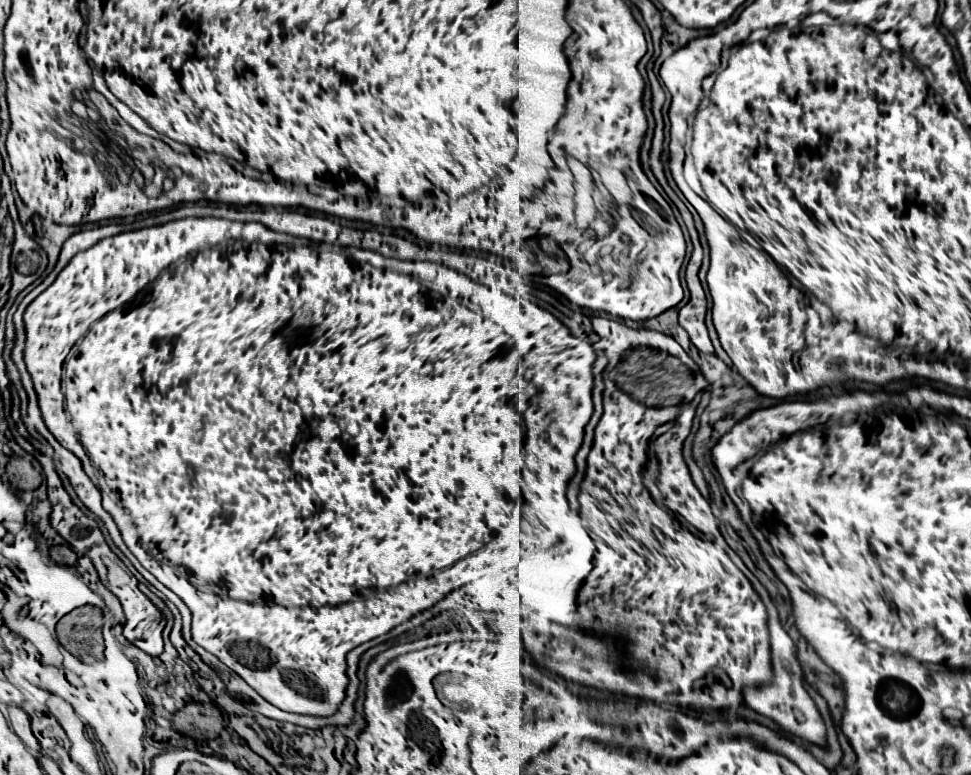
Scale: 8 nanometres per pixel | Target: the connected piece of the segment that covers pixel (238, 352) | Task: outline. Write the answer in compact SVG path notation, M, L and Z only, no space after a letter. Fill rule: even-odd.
M188 217L188 219L178 219L178 221L170 221L170 223L164 223L164 225L156 225L156 227L148 227L148 229L138 229L138 231L130 231L130 233L120 233L120 235L114 235L114 237L106 237L106 239L102 239L102 241L98 241L98 243L96 243L96 245L94 245L94 247L90 247L90 249L86 249L86 251L82 251L82 253L78 253L78 255L74 255L74 261L70 261L70 263L68 263L68 265L66 265L66 267L64 267L64 269L62 269L62 271L60 271L60 275L58 275L58 277L56 277L56 281L54 281L54 283L52 283L52 285L50 285L50 287L48 287L48 289L46 289L46 291L42 291L42 293L40 293L40 295L38 295L38 297L36 297L36 299L34 299L34 301L32 301L32 303L30 303L30 305L28 305L28 307L26 307L26 311L24 311L24 327L26 327L26 347L24 347L24 363L26 363L26 369L28 369L28 373L30 373L30 377L32 377L32 383L34 383L34 389L36 389L36 395L38 395L38 405L40 405L40 411L42 411L42 419L44 419L44 423L46 423L46 427L48 427L48 429L50 429L50 433L52 433L52 435L54 435L54 437L56 437L56 441L58 441L58 443L60 443L60 445L62 445L62 447L66 447L66 449L68 449L68 451L72 451L72 453L74 453L74 455L76 455L76 457L78 457L78 459L80 459L80 463L82 463L82 469L84 469L84 471L86 471L86 475L88 475L88 477L90 477L90 479L92 479L92 483L96 483L96 487L98 487L98 489L100 489L100 493L102 493L102 503L104 503L104 509L106 509L106 511L108 511L108 513L110 513L110 515L112 515L112 519L114 519L114 521L116 521L116 525L118 525L118 529L120 529L120 533L122 533L122 537L124 537L124 543L126 543L126 545L128 545L128 549L130 549L130 551L132 551L132 555L134 555L134 557L136 557L136 559L138 559L138 561L140 561L140 563L142 563L142 567L144 567L144 569L148 569L148 571L150 571L150 573L152 573L152 575L154 575L154 577L156 577L156 579L158 579L158 581L160 581L160 583L162 583L162 585L166 585L166 587L168 587L168 589L170 589L170 591L174 591L174 593L176 593L176 595L178 595L178 597L180 597L180 599L182 599L182 601L184 601L184 603L186 603L186 605L188 605L188 609L190 609L190 611L192 611L192 617L194 617L194 619L192 619L192 637L194 637L194 641L196 641L196 643L198 643L198 645L200 645L200 647L204 647L204 649L206 649L206 651L210 651L210 653L214 653L214 655L216 655L216 657L218 657L218 659L220 659L220 661L222 661L222 663L224 663L224 665L226 665L226 667L230 667L230 669L232 669L232 671L234 671L234 673L238 673L238 675L240 675L240 677L242 677L242 679L244 679L244 681L246 681L246 683L248 683L248 685L250 685L250 687L252 687L252 689L256 689L256 691L258 691L258 693L260 693L260 695L262 695L262 697L264 697L264 699L268 699L268 701L270 701L270 703L272 703L272 705L276 705L276 707L280 707L280 709L284 709L284 711L292 711L292 713L308 713L308 715L322 715L322 717L324 717L324 715L332 715L332 713L334 713L334 711L336 711L336 709L338 709L338 705L340 705L340 703L342 703L342 699L344 699L344 695L346 695L346 685L348 685L348 677L346 677L346 669L347 669L347 666L346 666L346 653L348 653L348 651L352 651L352 649L354 649L354 647L358 647L358 645L360 645L360 643L366 643L366 641L370 641L370 639L374 639L374 637L380 637L380 635L384 635L384 633L388 633L388 631L390 631L390 629L394 629L394 627L396 627L396 625L400 625L400 623L404 623L404 621L408 621L408 619L410 619L410 617L414 617L414 615L418 615L418 613L420 613L420 611L424 611L424 609L428 609L428 607L432 607L432 605L434 605L434 603L438 603L438 601L440 601L440 599L442 599L442 597L446 597L446 595L448 595L448 593L450 593L450 591L454 591L454 589L458 589L458 587L460 587L460 585L464 585L464 583L462 583L462 577L458 577L458 575L450 575L450 571L448 571L448 569L450 569L450 567L452 567L452 565L454 565L454 563L456 563L456 561L460 561L460 559L464 559L464 557L468 557L468 555L470 555L470 553L474 553L474 551L478 551L478 549L480 549L480 547L484 547L484 545L486 545L486 543L488 543L488 541L490 541L490 539L492 539L492 537L496 537L496 533L498 533L498 531L500 531L500 529L502 529L502 527L504 527L504 525L506 525L506 515L510 515L510 513L512 513L512 509L514 509L514 507L516 507L516 503L518 503L518 501L520 501L520 499L522 499L522 481L524 481L524 479L522 479L522 473L524 473L524 471L530 471L530 475L538 475L538 477L542 477L542 475L554 475L554 495L552 495L552 505L556 505L556 507L558 507L558 511L562 511L562 509L566 509L566 505L568 505L568 501L566 501L566 487L568 487L568 481L570 481L570 479L572 479L572 475L574 475L574 471L576 471L576 463L574 463L574 457L576 457L576 453L578 453L578 449L580 449L580 445L582 445L582 439L584 439L584 427L586 427L586 423L588 423L588 421L590 421L590 417L592 417L592 411L594 411L594 405L592 405L592 387L594 387L594 377L592 377L592 363L594 363L594 349L592 349L592 345L590 345L590 343L586 343L586 341L582 341L582 339L576 339L576 337L574 337L574 335L570 335L570 331L568 331L568 329L566 329L566 327L564 327L564 325L562 325L562 323L560 323L560 321L556 321L556 319L554 319L554 317L552 317L552 315L550 315L550 313L546 313L546 311L544 311L544 309L540 309L540 307L536 307L536 305L532 305L532 303L530 303L530 301L512 301L512 297L510 297L510 295L508 295L508 301L502 301L502 295L504 295L504 293L500 293L500 301L494 301L494 303L496 303L496 307L486 307L486 303L490 303L490 299L494 299L494 289L488 289L488 287L484 287L484 285L476 285L476 283L474 283L474 281L470 281L470 279L468 279L468 277L466 277L466 275L464 275L464 277L462 277L462 275L460 275L460 273L456 273L456 271L452 271L452 269L446 269L446 267L442 267L442 265L436 265L436 263L424 263L424 261L400 261L400 259L386 259L386 257L382 257L382 255L378 255L378 253L374 253L374 251L366 251L366 249L360 249L360 247L340 247L340 245L328 245L328 243L314 243L314 241L308 241L308 239L302 239L302 237L294 237L294 235L284 235L284 233L276 233L276 231L270 231L270 229L268 229L268 227L264 227L264 225L260 225L260 223L240 223L240 221L228 221L228 219L214 219L214 217L202 217L202 219L198 219L198 217ZM484 307L486 307L486 309L490 309L490 315L494 315L494 319L486 319L486 309L484 309ZM500 341L502 341L502 359L498 359L498 343L500 343ZM68 351L70 351L70 357L68 357L68 361L66 361L66 373L64 373L64 383L66 383L66 395L62 395L62 393L60 393L60 377L62 377L62 372L63 372L63 368L64 368L64 364L65 364L65 362L64 362L64 361L65 361L65 359L66 359L66 357L67 357L67 355L68 355ZM520 359L522 359L522 375L526 375L526 381L528 381L528 389L524 389L524 385L522 385L522 379L518 379L518 377L516 377L516 375L518 375L518 363L520 363ZM64 397L66 397L66 409L68 409L68 411L70 411L70 417L72 417L72 423L70 423L70 421L68 421L68 417L66 417L66 411L64 411ZM524 411L526 411L526 425L528 425L528 429L526 429L526 441L524 441ZM576 433L582 433L582 439L568 439L568 437L570 437L570 435L576 435ZM198 575L202 575L202 579L210 579L210 583L216 583L216 585L215 585L215 586L214 586L214 588L213 588L213 591L198 591L198 589L206 589L206 587L194 587L194 583L198 583Z

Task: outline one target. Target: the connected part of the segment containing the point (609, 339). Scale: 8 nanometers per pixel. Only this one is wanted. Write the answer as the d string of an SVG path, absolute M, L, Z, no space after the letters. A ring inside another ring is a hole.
M600 317L592 323L592 331L598 333L600 337L598 345L604 347L604 353L608 359L612 359L612 363L618 363L622 351L628 351L630 347L658 347L678 357L692 371L698 371L696 363L686 355L686 351L670 335L650 331L650 329L633 329L619 321L600 319Z

